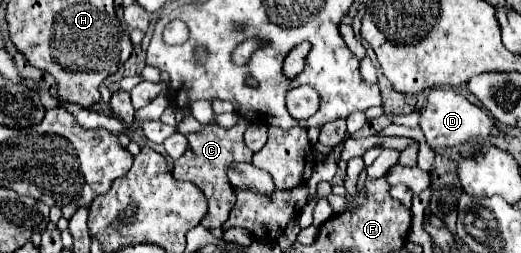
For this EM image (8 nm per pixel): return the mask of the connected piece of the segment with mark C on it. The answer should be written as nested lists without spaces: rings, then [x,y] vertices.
[[[239,117],[239,121],[231,129],[223,129],[219,125],[205,125],[201,131],[187,135],[189,149],[175,161],[173,177],[179,181],[195,183],[207,197],[209,209],[207,209],[207,215],[201,219],[201,225],[207,229],[221,227],[235,205],[235,193],[233,193],[233,187],[229,185],[225,171],[227,171],[227,165],[231,165],[233,161],[251,161],[253,151],[243,141],[243,133],[247,127],[249,127],[249,121],[245,117]]]

